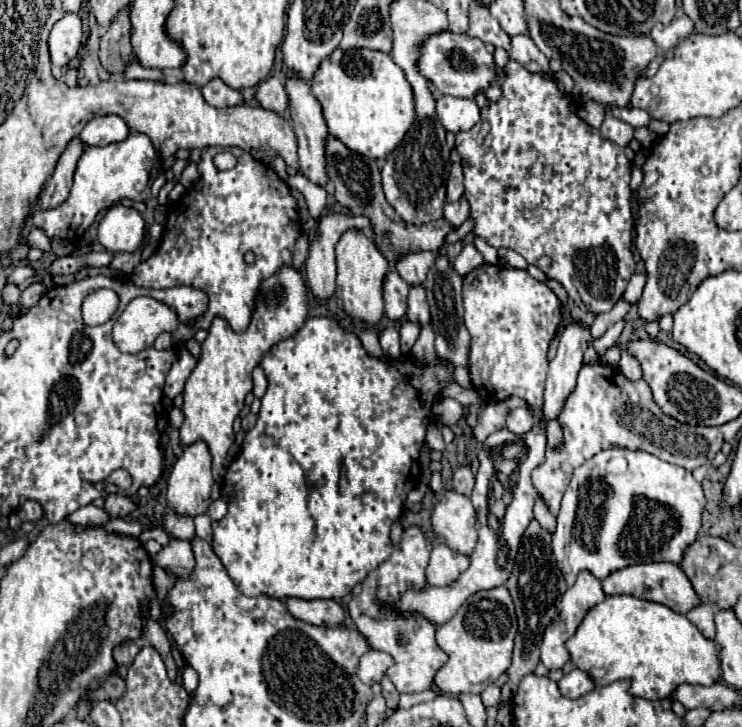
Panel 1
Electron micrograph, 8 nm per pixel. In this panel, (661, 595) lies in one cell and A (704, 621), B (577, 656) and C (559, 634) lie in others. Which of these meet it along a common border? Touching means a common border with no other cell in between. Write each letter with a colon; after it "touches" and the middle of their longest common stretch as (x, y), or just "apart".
A: touches (693, 608)
B: touches (648, 600)
C: touches (602, 587)

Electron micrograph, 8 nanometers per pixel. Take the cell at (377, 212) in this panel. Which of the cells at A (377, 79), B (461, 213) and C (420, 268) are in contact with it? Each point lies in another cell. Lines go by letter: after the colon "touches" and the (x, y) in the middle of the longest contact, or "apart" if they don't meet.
A: touches (351, 148)
B: touches (448, 222)
C: touches (413, 251)

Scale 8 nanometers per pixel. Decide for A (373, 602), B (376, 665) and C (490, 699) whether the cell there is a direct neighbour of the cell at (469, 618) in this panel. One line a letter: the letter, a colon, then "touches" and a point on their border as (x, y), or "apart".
A: touches (441, 650)
B: apart
C: touches (484, 687)

